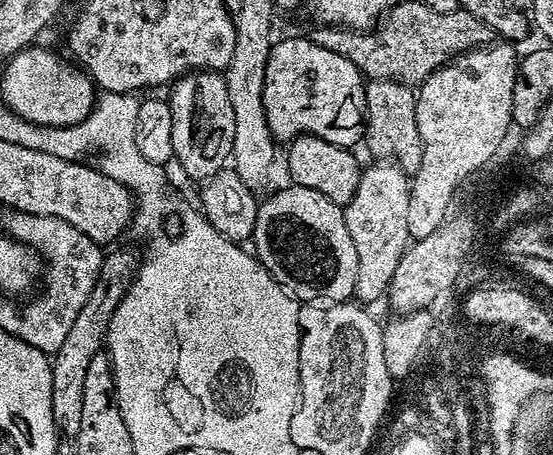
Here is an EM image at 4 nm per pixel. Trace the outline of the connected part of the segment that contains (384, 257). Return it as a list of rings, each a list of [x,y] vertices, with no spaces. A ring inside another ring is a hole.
[[[387,160],[377,161],[363,171],[358,184],[358,192],[343,207],[346,226],[350,228],[350,236],[354,236],[354,246],[358,248],[358,280],[356,281],[355,297],[361,303],[372,304],[379,298],[383,299],[388,293],[388,285],[392,282],[394,268],[398,268],[398,260],[402,260],[405,250],[410,245],[408,237],[408,213],[410,209],[410,196],[412,183],[403,166]]]

